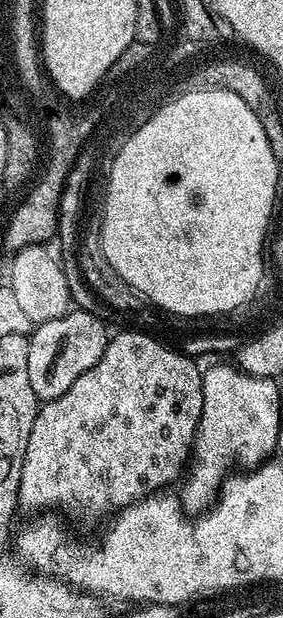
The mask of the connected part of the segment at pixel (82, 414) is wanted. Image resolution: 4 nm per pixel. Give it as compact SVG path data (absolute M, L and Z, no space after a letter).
M122 331L119 335L111 334L104 349L104 357L100 357L100 361L96 361L96 365L92 365L92 369L88 369L88 373L83 373L72 384L72 389L68 389L68 393L64 393L55 399L45 400L39 406L36 421L32 421L32 434L28 436L28 449L24 453L24 469L20 473L18 506L23 512L26 510L46 513L51 509L58 509L54 507L63 507L66 511L75 511L82 519L104 518L103 520L105 520L121 511L123 507L138 503L145 499L147 495L169 488L166 487L169 483L176 482L175 484L177 484L179 482L192 454L194 434L198 431L198 422L202 416L204 389L202 388L203 368L201 366L197 367L194 364L197 362L191 356L181 350L178 351L165 347L160 340L153 339L152 336L145 335L142 331Z

